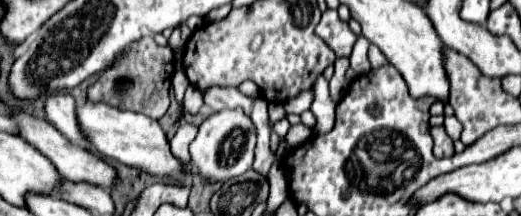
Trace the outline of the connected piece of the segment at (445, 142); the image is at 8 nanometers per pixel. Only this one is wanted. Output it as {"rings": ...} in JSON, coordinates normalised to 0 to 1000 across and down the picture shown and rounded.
{"rings":[[[829,588],[825,625],[833,644],[833,718],[837,727],[868,727],[871,718],[868,644],[856,625],[852,588]]]}

